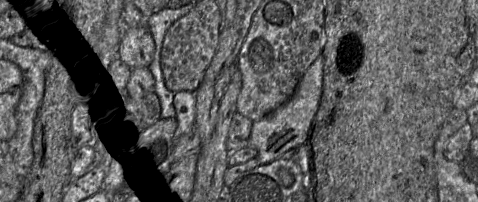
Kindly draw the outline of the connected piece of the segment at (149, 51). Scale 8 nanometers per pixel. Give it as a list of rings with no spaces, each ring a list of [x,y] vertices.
[[[148,26],[124,28],[119,47],[119,60],[128,68],[149,68],[154,52],[155,42]]]

